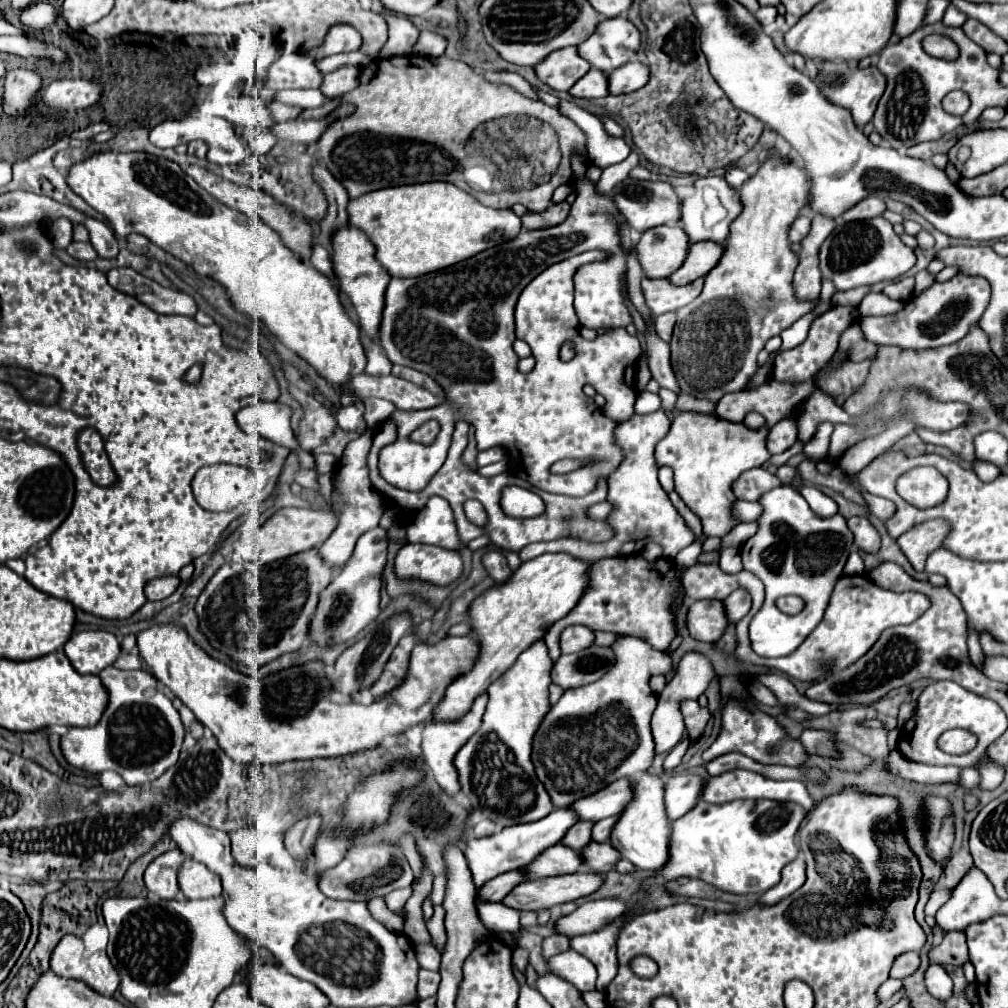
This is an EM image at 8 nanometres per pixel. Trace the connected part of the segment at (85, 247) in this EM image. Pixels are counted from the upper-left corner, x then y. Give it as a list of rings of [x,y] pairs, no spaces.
[[[71,243],[67,247],[67,253],[79,261],[93,261],[97,257],[97,251],[93,249],[91,243]]]

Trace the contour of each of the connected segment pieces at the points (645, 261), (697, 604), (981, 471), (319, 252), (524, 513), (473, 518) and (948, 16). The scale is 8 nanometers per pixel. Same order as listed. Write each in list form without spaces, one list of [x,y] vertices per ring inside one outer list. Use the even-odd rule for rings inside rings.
[[[661,225],[645,231],[635,249],[647,277],[669,277],[687,259],[689,237],[679,225]]]
[[[703,599],[693,601],[687,613],[687,631],[693,639],[715,643],[725,633],[729,621],[725,615],[723,601]]]
[[[975,461],[975,463],[973,463],[973,469],[975,469],[975,473],[977,473],[985,483],[991,483],[991,481],[995,481],[995,479],[1001,475],[1001,469],[999,469],[999,467],[995,467],[995,465],[991,465],[991,463],[983,463],[983,461]]]
[[[315,243],[312,248],[310,261],[312,265],[323,274],[327,276],[333,274],[331,254],[326,247]]]
[[[515,485],[503,491],[501,507],[509,517],[537,517],[545,511],[545,505],[539,495]]]
[[[467,500],[464,511],[471,522],[481,522],[482,527],[487,523],[487,514],[479,501]]]
[[[949,5],[949,9],[945,11],[943,23],[945,25],[953,25],[953,27],[961,27],[967,21],[967,15],[963,11],[959,11],[955,5]]]

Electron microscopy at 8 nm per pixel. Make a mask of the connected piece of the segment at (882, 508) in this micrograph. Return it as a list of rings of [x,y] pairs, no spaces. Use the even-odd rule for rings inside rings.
[[[865,493],[865,499],[867,499],[867,503],[869,503],[871,513],[877,515],[879,519],[887,521],[887,517],[889,517],[889,519],[893,517],[893,513],[895,513],[895,505],[893,505],[891,501],[881,499],[881,497],[875,497],[875,495],[869,495],[869,493]]]

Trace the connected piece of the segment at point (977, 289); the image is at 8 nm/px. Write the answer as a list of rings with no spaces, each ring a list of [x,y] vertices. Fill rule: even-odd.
[[[957,273],[953,279],[933,283],[919,297],[911,297],[905,307],[893,315],[863,317],[859,319],[865,341],[875,345],[897,345],[903,349],[931,349],[951,345],[963,339],[971,327],[975,327],[985,313],[991,299],[991,285],[983,277]],[[951,303],[951,319],[949,319]]]

